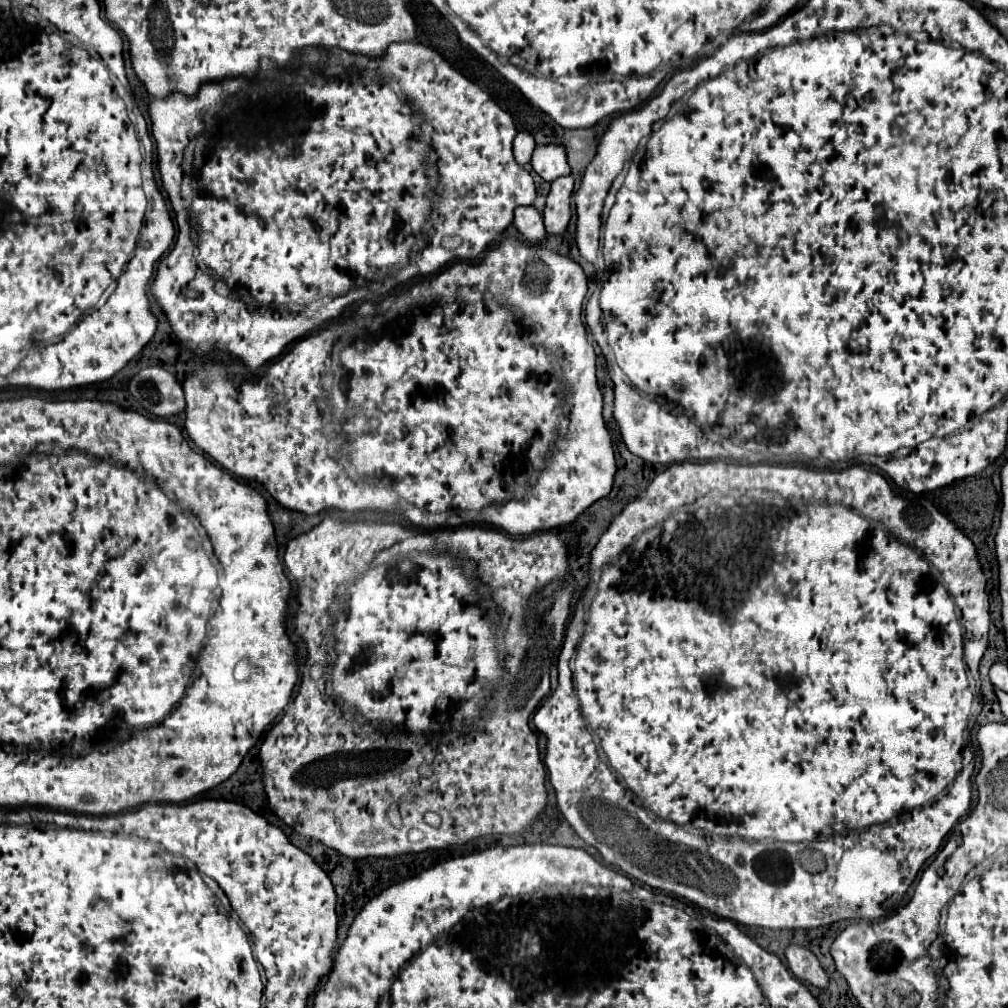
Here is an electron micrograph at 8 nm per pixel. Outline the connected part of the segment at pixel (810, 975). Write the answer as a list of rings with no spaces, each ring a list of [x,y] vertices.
[[[790,945],[786,949],[786,959],[788,959],[790,971],[800,981],[818,987],[820,991],[824,991],[828,987],[828,975],[826,975],[826,971],[822,969],[822,965],[814,957],[814,953],[810,953],[808,949],[798,947],[798,945]]]

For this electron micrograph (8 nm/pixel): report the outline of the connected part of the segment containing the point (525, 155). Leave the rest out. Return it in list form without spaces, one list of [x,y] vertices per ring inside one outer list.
[[[520,131],[516,137],[514,137],[514,157],[520,165],[526,165],[530,163],[530,157],[532,157],[532,151],[534,151],[536,143],[534,143],[534,137],[528,133],[528,131]]]

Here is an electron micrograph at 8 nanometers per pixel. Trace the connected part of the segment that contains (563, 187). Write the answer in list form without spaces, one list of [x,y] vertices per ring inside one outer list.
[[[564,175],[552,181],[552,189],[548,193],[546,199],[546,207],[544,207],[544,225],[548,233],[564,233],[566,225],[570,221],[570,197],[574,191],[574,177],[572,175]]]

